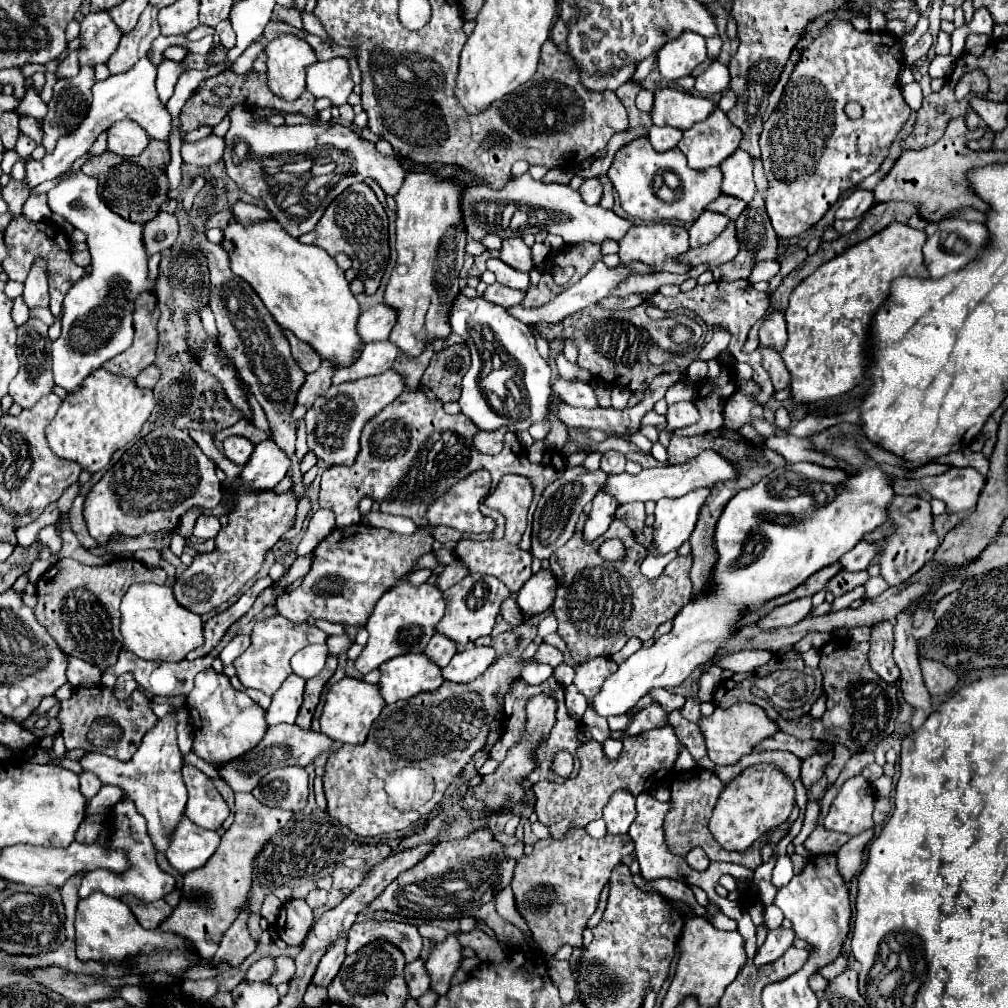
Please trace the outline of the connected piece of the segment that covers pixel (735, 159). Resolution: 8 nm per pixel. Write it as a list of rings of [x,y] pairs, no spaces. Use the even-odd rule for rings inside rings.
[[[735,150],[729,158],[725,158],[719,164],[719,168],[723,172],[721,192],[751,202],[751,196],[755,194],[755,182],[753,182],[753,164],[747,158],[747,154],[743,154],[743,150]]]

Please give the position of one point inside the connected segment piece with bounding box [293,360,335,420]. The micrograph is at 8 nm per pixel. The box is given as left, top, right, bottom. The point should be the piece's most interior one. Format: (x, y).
(318, 382)

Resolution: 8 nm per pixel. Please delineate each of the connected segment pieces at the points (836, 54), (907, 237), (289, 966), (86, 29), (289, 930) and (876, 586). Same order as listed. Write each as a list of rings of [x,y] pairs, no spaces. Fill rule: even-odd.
[[[831,20],[825,28],[821,28],[819,36],[801,50],[801,60],[795,64],[777,108],[763,124],[759,140],[761,162],[769,178],[765,206],[779,238],[797,236],[819,222],[837,202],[841,192],[857,186],[887,158],[895,136],[911,114],[911,108],[905,104],[899,88],[901,66],[903,48],[899,36],[887,30],[859,32],[845,20]],[[851,100],[863,106],[863,116],[859,120],[851,120],[845,114],[845,104]]]
[[[891,224],[887,230],[871,236],[867,242],[855,244],[847,248],[843,254],[833,260],[821,264],[811,276],[801,280],[797,288],[789,296],[789,306],[785,310],[787,320],[787,344],[783,346],[781,358],[785,368],[791,374],[791,402],[793,404],[809,404],[827,398],[841,396],[853,390],[867,370],[867,336],[875,310],[885,302],[889,294],[889,286],[899,276],[921,276],[929,278],[927,268],[923,266],[923,242],[927,240],[925,232],[915,230],[911,226]]]
[[[279,956],[279,958],[275,958],[277,960],[277,972],[269,978],[271,980],[271,984],[281,984],[281,982],[289,982],[289,978],[293,978],[293,974],[295,974],[295,964],[293,964],[293,960],[291,958],[287,958],[287,956]]]
[[[91,12],[81,20],[79,26],[79,64],[105,64],[121,40],[121,34],[115,22],[111,22],[109,12]]]
[[[293,898],[281,906],[281,912],[275,922],[277,936],[287,946],[299,946],[307,938],[307,932],[313,924],[313,910],[305,900]]]
[[[877,576],[877,578],[869,578],[869,580],[863,584],[863,588],[865,588],[865,596],[863,596],[863,598],[875,598],[875,596],[879,596],[883,590],[887,590],[889,584],[887,584],[881,576]]]

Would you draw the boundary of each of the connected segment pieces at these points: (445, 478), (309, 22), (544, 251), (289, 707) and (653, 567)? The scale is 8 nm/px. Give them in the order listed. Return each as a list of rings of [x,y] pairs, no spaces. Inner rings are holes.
[[[421,390],[417,392],[401,392],[395,402],[383,408],[375,418],[371,418],[363,432],[361,432],[361,452],[353,466],[333,466],[327,468],[321,476],[321,490],[319,490],[319,506],[327,508],[335,514],[337,526],[345,528],[357,524],[359,518],[359,500],[369,496],[379,502],[381,512],[393,516],[411,518],[419,528],[431,532],[437,542],[459,542],[465,534],[457,532],[449,526],[427,526],[425,524],[425,500],[437,500],[443,496],[453,484],[463,480],[465,476],[487,470],[491,474],[493,486],[499,482],[503,474],[519,474],[525,476],[533,486],[534,498],[529,507],[527,528],[519,542],[521,548],[529,550],[533,514],[541,498],[541,492],[559,478],[559,470],[555,464],[531,464],[525,456],[523,444],[513,432],[505,434],[503,452],[497,456],[481,454],[473,446],[473,436],[477,434],[477,426],[465,416],[449,416],[443,410],[439,400],[429,402]],[[403,420],[409,420],[403,424]]]
[[[301,10],[301,18],[303,18],[303,28],[305,28],[309,34],[315,34],[315,36],[319,36],[319,38],[331,42],[331,36],[323,30],[321,22],[319,22],[315,16],[311,16],[311,14],[307,14],[307,12]]]
[[[535,243],[531,247],[531,253],[533,262],[538,266],[541,262],[544,262],[547,259],[550,250],[544,243]]]
[[[295,674],[287,676],[287,680],[277,690],[277,694],[273,694],[273,702],[271,702],[269,710],[265,712],[267,726],[295,722],[299,706],[303,702],[303,686],[305,686],[303,678],[299,678]]]
[[[671,552],[665,556],[649,556],[641,564],[641,574],[661,574],[673,558],[677,558],[677,552]]]

